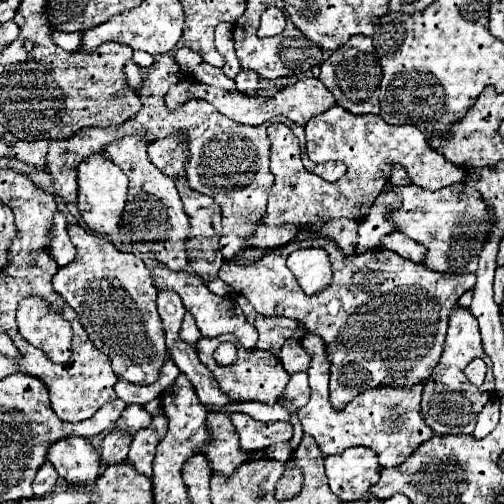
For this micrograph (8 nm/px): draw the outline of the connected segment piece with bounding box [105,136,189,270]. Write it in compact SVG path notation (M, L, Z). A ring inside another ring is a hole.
M125 136L123 140L113 140L105 144L107 156L123 168L129 176L127 204L121 220L121 230L113 244L125 252L139 252L143 258L163 262L169 270L187 270L187 240L189 240L189 218L179 202L177 188L169 176L161 174L147 158L149 142L145 136Z

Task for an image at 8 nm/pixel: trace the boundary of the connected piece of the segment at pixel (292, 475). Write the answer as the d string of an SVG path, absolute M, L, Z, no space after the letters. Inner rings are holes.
M289 464L289 468L285 470L285 474L281 476L279 484L277 484L277 496L279 500L287 500L291 496L295 496L301 490L301 470L293 464Z

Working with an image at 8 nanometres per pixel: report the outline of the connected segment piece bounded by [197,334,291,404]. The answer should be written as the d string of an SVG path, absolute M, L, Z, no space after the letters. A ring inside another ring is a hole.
M223 334L217 338L201 338L197 342L197 354L199 360L213 372L213 376L219 382L219 388L233 400L257 400L263 404L275 404L277 398L281 396L283 388L289 382L289 374L283 370L281 362L271 354L271 352L263 352L263 350L245 350L241 344L237 346L237 362L231 366L219 366L213 358L213 352L217 350L217 346L221 342L233 342L237 346L237 340L233 334Z

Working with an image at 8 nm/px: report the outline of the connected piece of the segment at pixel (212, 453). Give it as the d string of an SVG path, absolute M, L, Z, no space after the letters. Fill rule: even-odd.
M209 412L207 426L213 432L215 440L211 446L207 446L203 450L203 454L207 456L213 472L221 472L221 474L229 476L241 462L245 462L249 458L249 452L241 450L237 432L227 414Z

